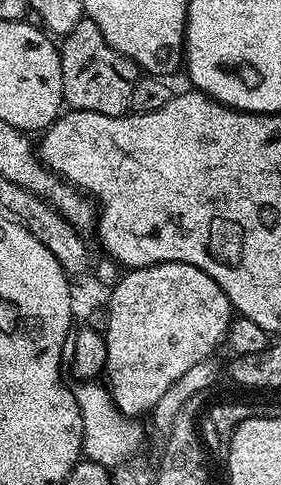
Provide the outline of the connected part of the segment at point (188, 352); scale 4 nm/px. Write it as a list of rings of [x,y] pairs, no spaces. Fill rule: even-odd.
[[[167,262],[166,264],[152,264],[146,268],[130,268],[118,279],[116,284],[112,285],[110,292],[113,292],[109,296],[109,302],[107,302],[110,322],[103,334],[107,342],[107,362],[103,376],[107,381],[108,392],[113,398],[114,406],[121,411],[122,415],[130,418],[141,418],[144,412],[145,415],[152,413],[153,408],[159,402],[159,398],[163,398],[164,392],[169,389],[171,382],[175,382],[175,378],[179,378],[186,370],[191,370],[191,366],[210,359],[216,353],[213,351],[220,344],[222,347],[223,341],[229,334],[229,323],[235,319],[233,303],[227,298],[227,294],[223,294],[219,282],[215,282],[215,278],[211,278],[203,270],[183,262]]]

